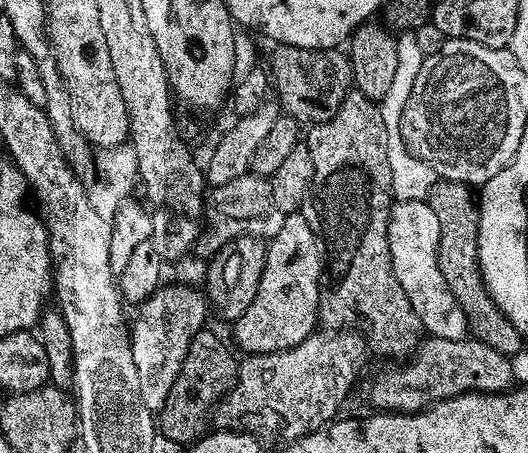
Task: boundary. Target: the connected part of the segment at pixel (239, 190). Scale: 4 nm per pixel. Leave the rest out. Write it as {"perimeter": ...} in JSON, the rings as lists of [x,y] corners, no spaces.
{"perimeter":[[[248,173],[220,187],[211,187],[205,199],[207,236],[203,239],[203,247],[207,253],[214,253],[242,235],[256,235],[269,241],[281,233],[284,214],[273,195],[270,178],[262,175]]]}

